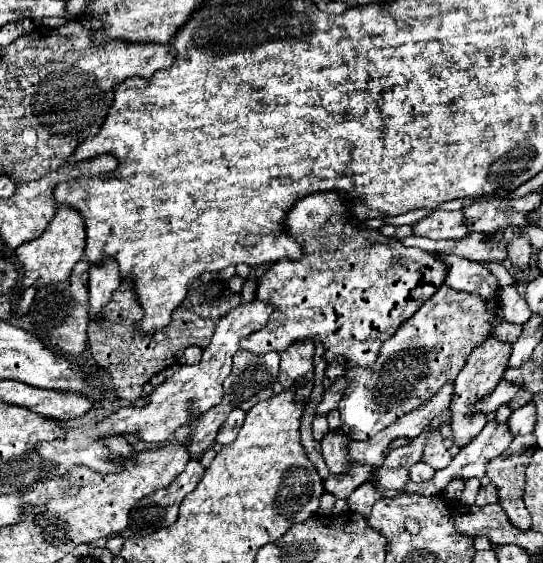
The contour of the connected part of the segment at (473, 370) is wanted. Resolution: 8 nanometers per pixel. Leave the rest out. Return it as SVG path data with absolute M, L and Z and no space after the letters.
M489 334L483 344L479 344L467 358L463 370L459 372L457 380L455 380L455 396L453 396L453 402L451 402L451 414L453 414L453 440L459 444L459 446L465 446L469 440L473 440L473 436L479 434L479 430L485 426L487 418L481 416L481 414L475 414L475 402L479 398L483 398L485 394L493 392L493 388L499 384L503 372L505 372L505 366L507 366L507 360L509 360L509 354L511 354L511 344L509 342L503 342L499 338L495 338L493 334Z

